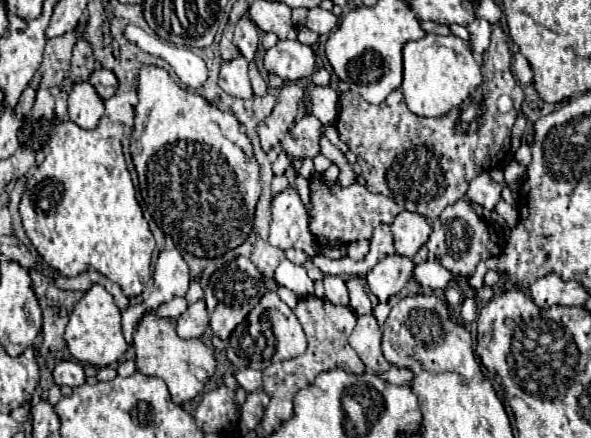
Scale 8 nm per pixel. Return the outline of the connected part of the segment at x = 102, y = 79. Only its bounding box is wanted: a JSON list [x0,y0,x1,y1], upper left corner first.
[89,67,119,99]

